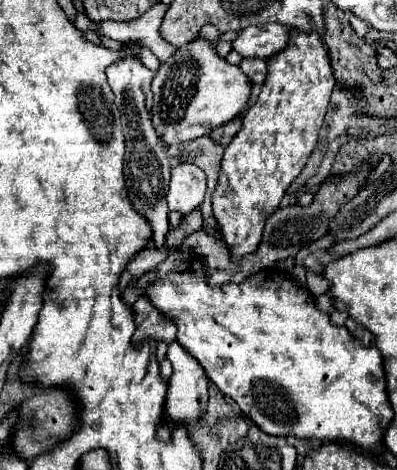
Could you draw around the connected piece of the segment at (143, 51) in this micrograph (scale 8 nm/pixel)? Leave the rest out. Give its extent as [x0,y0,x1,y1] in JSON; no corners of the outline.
[138,46,160,70]

